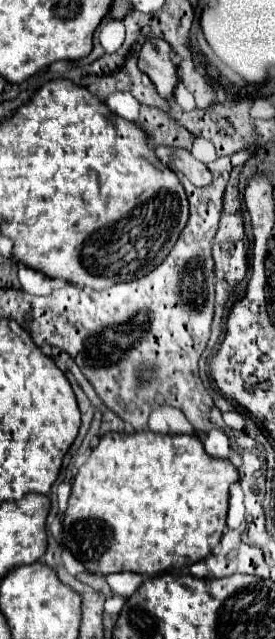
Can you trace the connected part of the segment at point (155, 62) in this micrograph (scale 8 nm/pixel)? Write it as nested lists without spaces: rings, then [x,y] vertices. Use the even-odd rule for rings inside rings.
[[[147,39],[147,43],[143,43],[141,53],[139,53],[139,69],[149,75],[149,79],[153,81],[157,93],[165,99],[171,97],[173,87],[177,85],[177,73],[175,73],[175,65],[169,59],[169,43],[161,41],[161,39]]]

